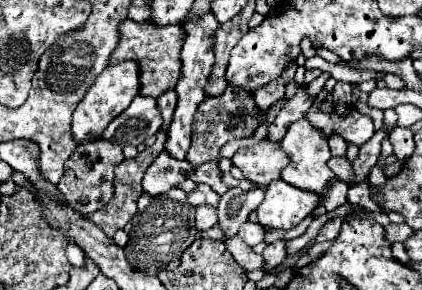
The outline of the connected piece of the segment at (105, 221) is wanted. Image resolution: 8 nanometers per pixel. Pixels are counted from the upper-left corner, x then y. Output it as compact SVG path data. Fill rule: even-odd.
M158 132L156 142L140 152L140 162L136 158L132 158L132 160L122 160L122 164L118 164L118 168L114 172L114 196L110 198L110 204L106 204L106 208L100 208L98 212L92 212L90 216L86 216L86 220L94 220L94 224L98 224L98 228L102 228L102 232L106 232L106 236L112 238L118 230L122 230L134 218L136 200L142 194L144 172L154 162L154 158L164 150L164 142L166 142L166 136L162 132Z

